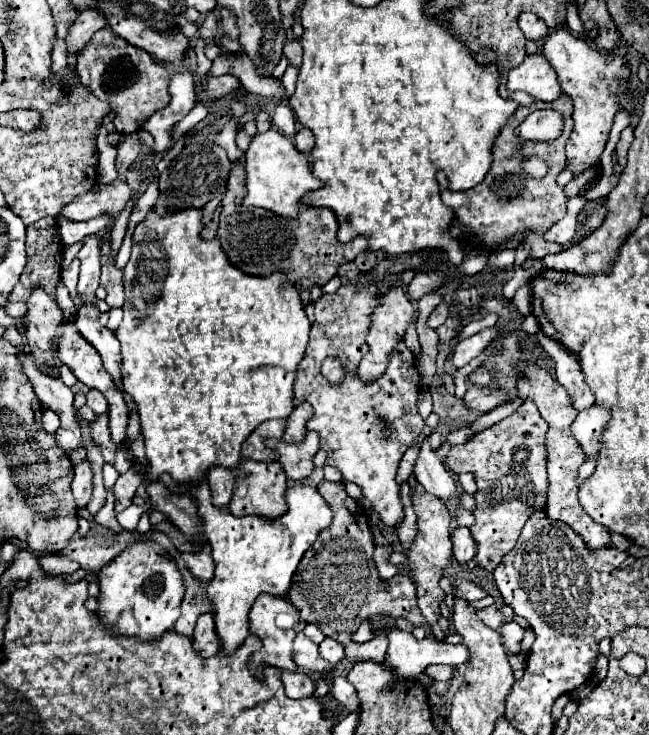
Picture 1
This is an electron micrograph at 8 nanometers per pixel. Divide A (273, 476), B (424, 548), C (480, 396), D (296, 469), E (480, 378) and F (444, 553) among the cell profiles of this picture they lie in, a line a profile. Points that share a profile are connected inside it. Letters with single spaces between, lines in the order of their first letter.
A
B F
C
D
E

